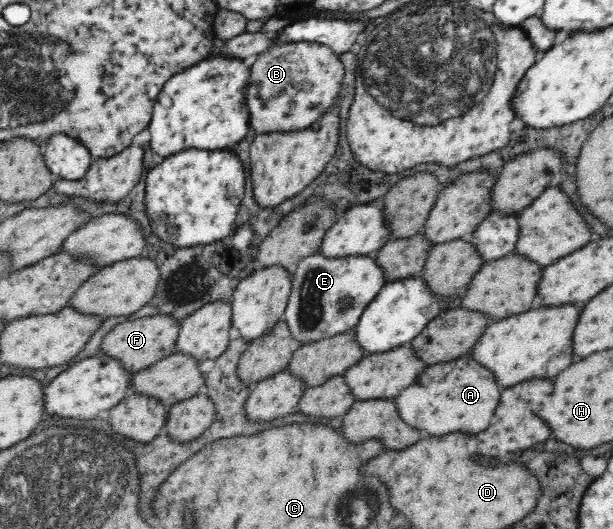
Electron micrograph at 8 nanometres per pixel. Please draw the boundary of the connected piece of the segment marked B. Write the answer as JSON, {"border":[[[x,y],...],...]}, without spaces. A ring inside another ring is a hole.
{"border":[[[307,41],[277,44],[263,52],[251,66],[247,88],[246,105],[250,114],[250,126],[257,134],[265,132],[289,132],[310,127],[329,108],[337,103],[338,94],[343,84],[345,69],[339,55],[321,43]]]}

